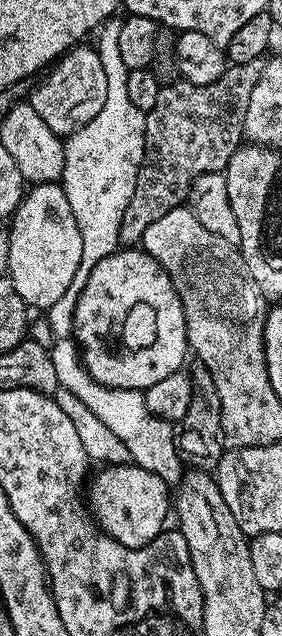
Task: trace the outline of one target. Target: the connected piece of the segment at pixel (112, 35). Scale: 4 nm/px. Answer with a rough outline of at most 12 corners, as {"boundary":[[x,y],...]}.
{"boundary":[[121,20],[95,47],[103,110],[67,138],[63,187],[79,222],[78,277],[118,251],[145,157],[127,94]]}

